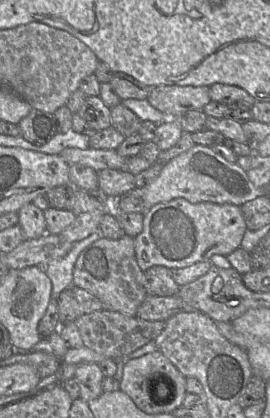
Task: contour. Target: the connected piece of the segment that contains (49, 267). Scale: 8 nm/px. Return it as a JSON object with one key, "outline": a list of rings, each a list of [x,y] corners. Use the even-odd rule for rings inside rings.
{"outline":[[[99,231],[92,233],[85,239],[74,243],[72,249],[64,257],[53,260],[43,267],[52,282],[51,299],[58,298],[62,291],[73,286],[73,270],[79,254],[101,237]]]}

